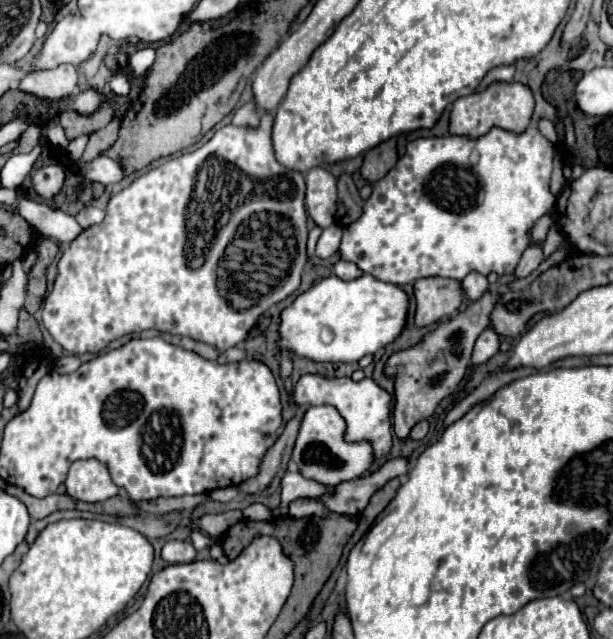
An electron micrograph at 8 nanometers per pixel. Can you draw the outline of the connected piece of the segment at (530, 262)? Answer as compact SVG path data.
M532 244L526 248L526 252L522 254L518 266L514 268L514 280L520 280L520 278L526 278L530 272L534 272L542 262L542 246L540 244Z

